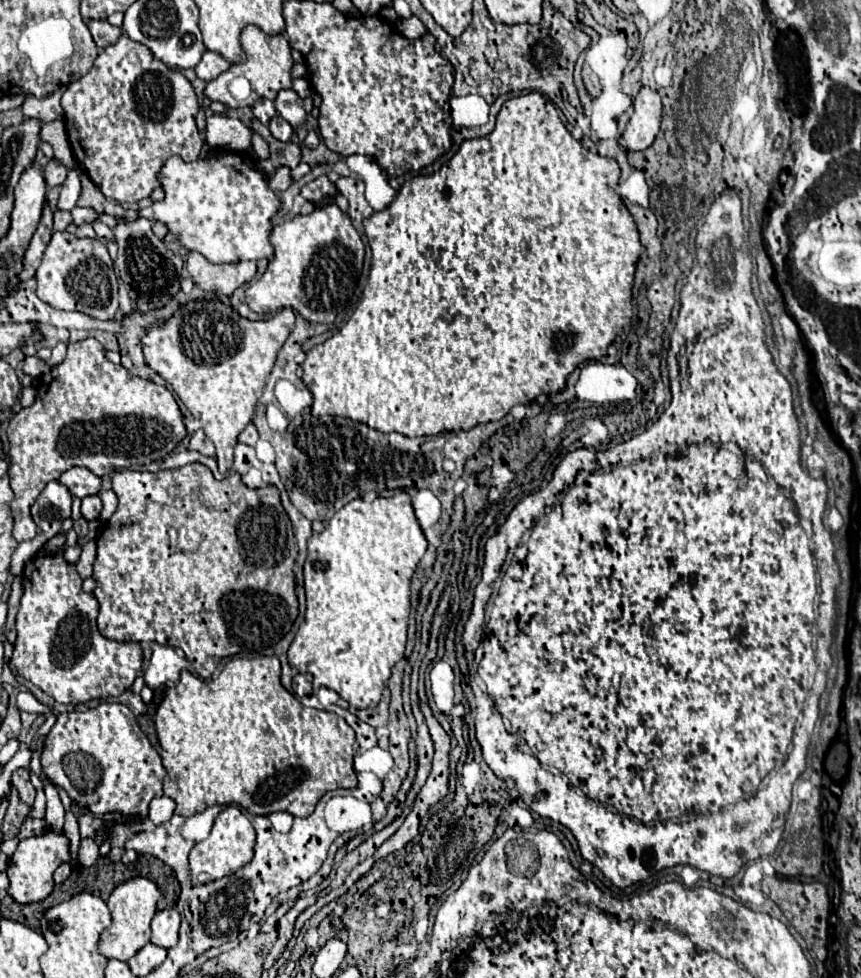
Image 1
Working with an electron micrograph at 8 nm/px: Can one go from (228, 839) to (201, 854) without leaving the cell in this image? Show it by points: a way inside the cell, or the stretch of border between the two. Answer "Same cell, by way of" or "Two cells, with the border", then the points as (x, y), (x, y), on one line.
Same cell, by way of (215, 847)

